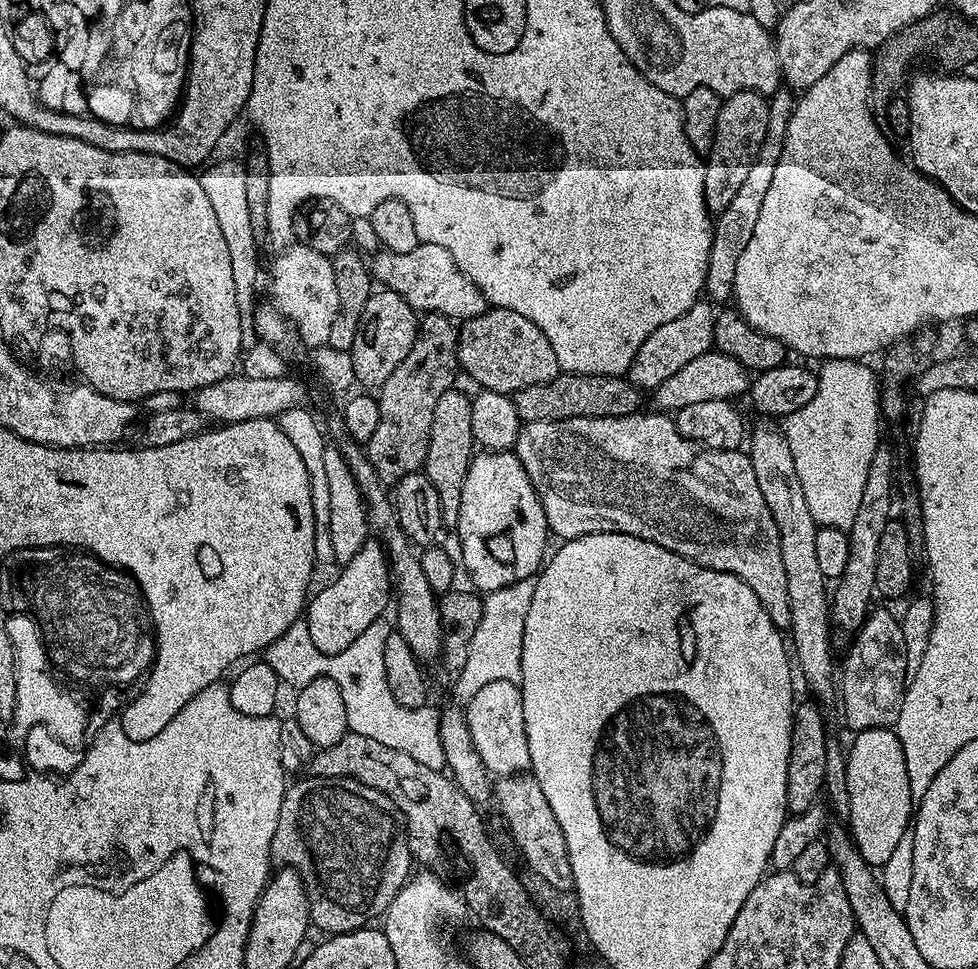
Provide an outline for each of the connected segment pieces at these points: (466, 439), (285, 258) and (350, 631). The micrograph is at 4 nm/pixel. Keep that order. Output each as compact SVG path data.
M459 387L447 388L434 405L434 422L430 422L430 438L422 469L424 476L430 478L430 486L438 494L444 524L459 525L462 510L462 486L466 486L466 474L474 455L474 441L470 430L470 410L472 396L459 392Z
M293 243L275 253L276 261L272 264L272 296L276 309L287 316L294 325L299 343L305 344L308 350L323 348L330 338L330 325L338 314L338 286L334 286L334 266L329 257L318 254L318 250L310 250L310 246Z
M368 538L354 558L341 567L340 572L336 580L309 599L304 614L311 642L320 653L331 656L348 649L371 622L384 614L392 600L391 565L379 539Z

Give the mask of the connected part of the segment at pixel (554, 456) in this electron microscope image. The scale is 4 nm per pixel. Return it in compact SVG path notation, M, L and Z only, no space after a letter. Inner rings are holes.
M641 410L634 416L579 416L578 418L566 418L565 420L547 420L546 422L527 422L521 427L514 445L514 451L538 498L542 502L542 510L546 514L549 533L553 537L560 536L561 541L573 540L586 534L595 532L621 532L642 538L646 542L654 542L658 546L666 546L674 554L686 558L703 568L710 570L722 570L742 578L754 594L758 594L758 602L770 614L774 626L781 630L791 629L790 622L790 594L786 594L786 566L782 562L782 546L778 526L774 524L774 514L770 514L770 506L766 506L766 498L762 490L758 490L758 478L754 478L754 466L752 459L743 451L727 448L705 448L702 444L695 444L676 428L676 421L671 415L661 414L656 410Z

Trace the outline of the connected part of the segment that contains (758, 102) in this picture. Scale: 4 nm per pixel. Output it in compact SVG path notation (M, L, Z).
M736 92L732 96L723 97L718 110L714 142L706 154L704 165L704 201L708 204L709 212L717 214L726 210L745 181L766 135L768 103L758 92Z

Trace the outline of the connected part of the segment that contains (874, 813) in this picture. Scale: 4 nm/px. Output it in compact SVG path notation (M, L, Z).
M891 727L861 728L855 733L852 745L846 748L846 788L849 791L850 814L846 821L852 843L867 864L881 866L909 835L910 821L914 816L914 801L910 794L910 778L906 778L906 754L902 742Z

